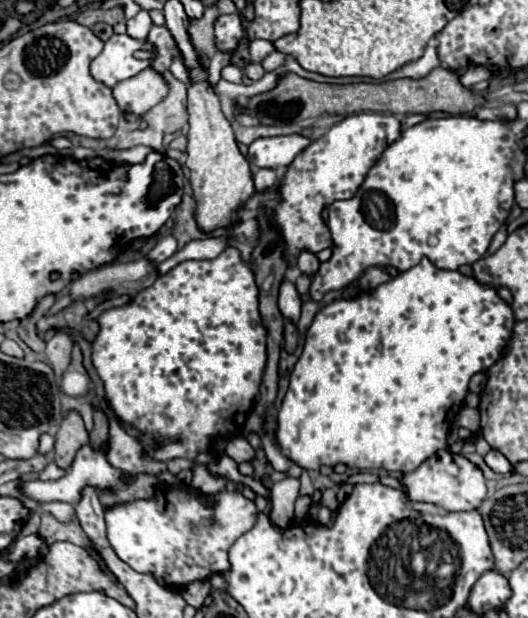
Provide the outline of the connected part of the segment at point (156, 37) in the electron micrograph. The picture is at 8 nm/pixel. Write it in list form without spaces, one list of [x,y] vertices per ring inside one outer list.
[[[152,25],[146,41],[152,45],[150,51],[136,51],[138,59],[150,59],[152,69],[158,73],[164,73],[170,69],[172,57],[180,57],[180,51],[176,47],[176,41],[168,27],[164,25]]]

